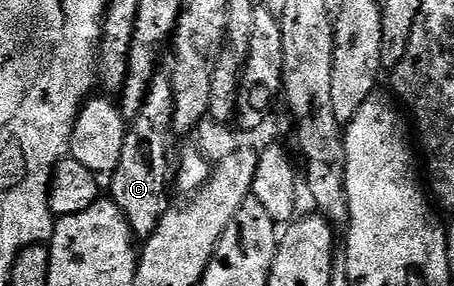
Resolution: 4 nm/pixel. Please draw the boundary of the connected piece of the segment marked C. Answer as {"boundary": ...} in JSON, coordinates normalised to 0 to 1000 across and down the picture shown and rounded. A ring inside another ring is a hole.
{"boundary":[[[344,259],[330,280],[330,297],[317,343],[317,371],[308,371],[308,399],[284,423],[273,524],[264,538],[264,566],[240,619],[240,696],[264,720],[282,790],[297,829],[333,825],[352,790],[357,752],[363,748],[366,703],[366,500],[379,479],[383,441],[383,318],[372,262]]]}

